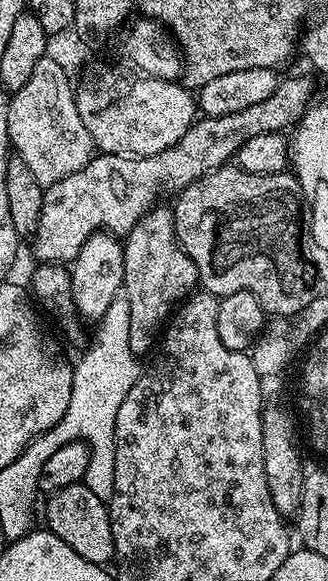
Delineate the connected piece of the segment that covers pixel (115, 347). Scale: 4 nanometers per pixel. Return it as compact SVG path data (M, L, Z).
M121 292L113 297L108 310L98 319L99 331L91 347L73 366L73 388L69 408L52 430L46 430L31 441L30 449L50 452L70 442L86 443L91 451L85 481L87 487L104 500L113 496L113 464L117 460L115 451L115 421L121 400L129 396L129 388L139 379L141 362L129 346L129 296Z

